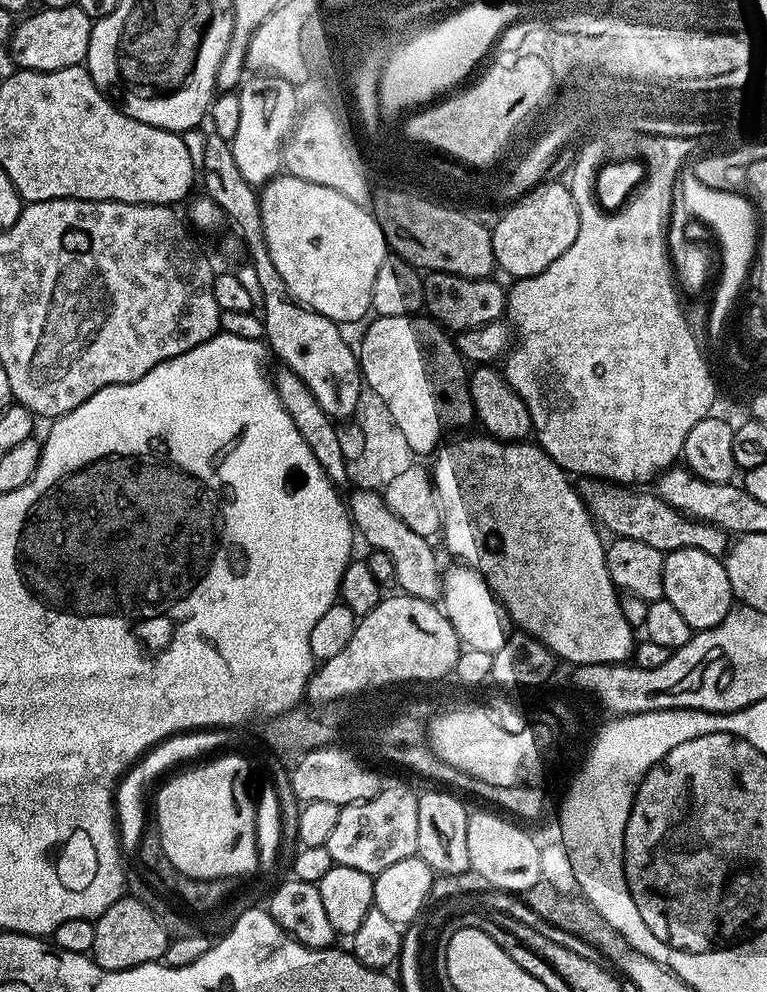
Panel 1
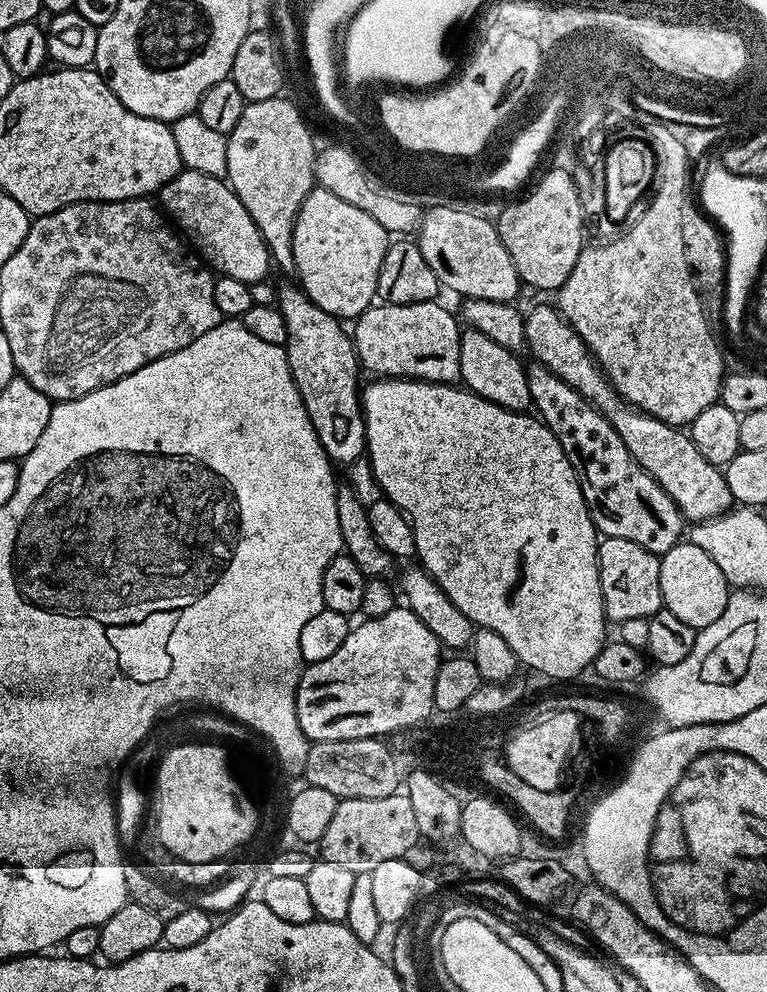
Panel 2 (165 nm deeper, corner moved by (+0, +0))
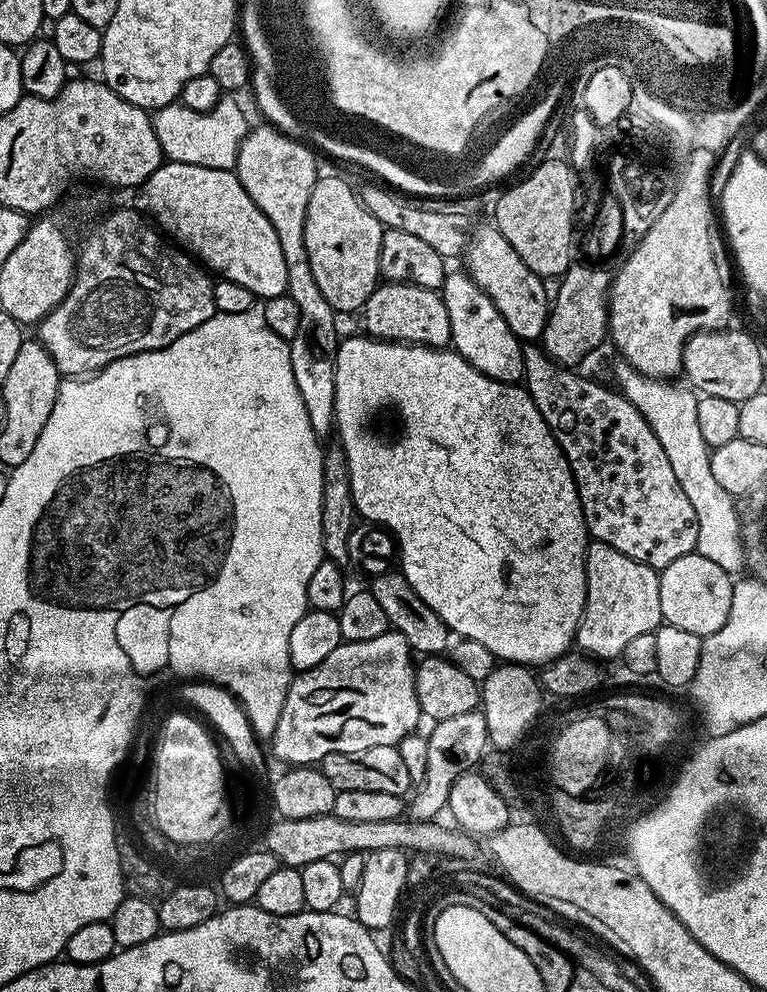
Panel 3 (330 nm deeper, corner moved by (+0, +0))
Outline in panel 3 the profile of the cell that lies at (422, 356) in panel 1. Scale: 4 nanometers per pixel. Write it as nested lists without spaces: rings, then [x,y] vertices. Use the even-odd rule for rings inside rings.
[[[381,283],[370,294],[362,309],[363,331],[373,340],[395,340],[405,344],[424,344],[428,348],[447,348],[452,343],[450,314],[443,295],[435,288],[413,284]]]

